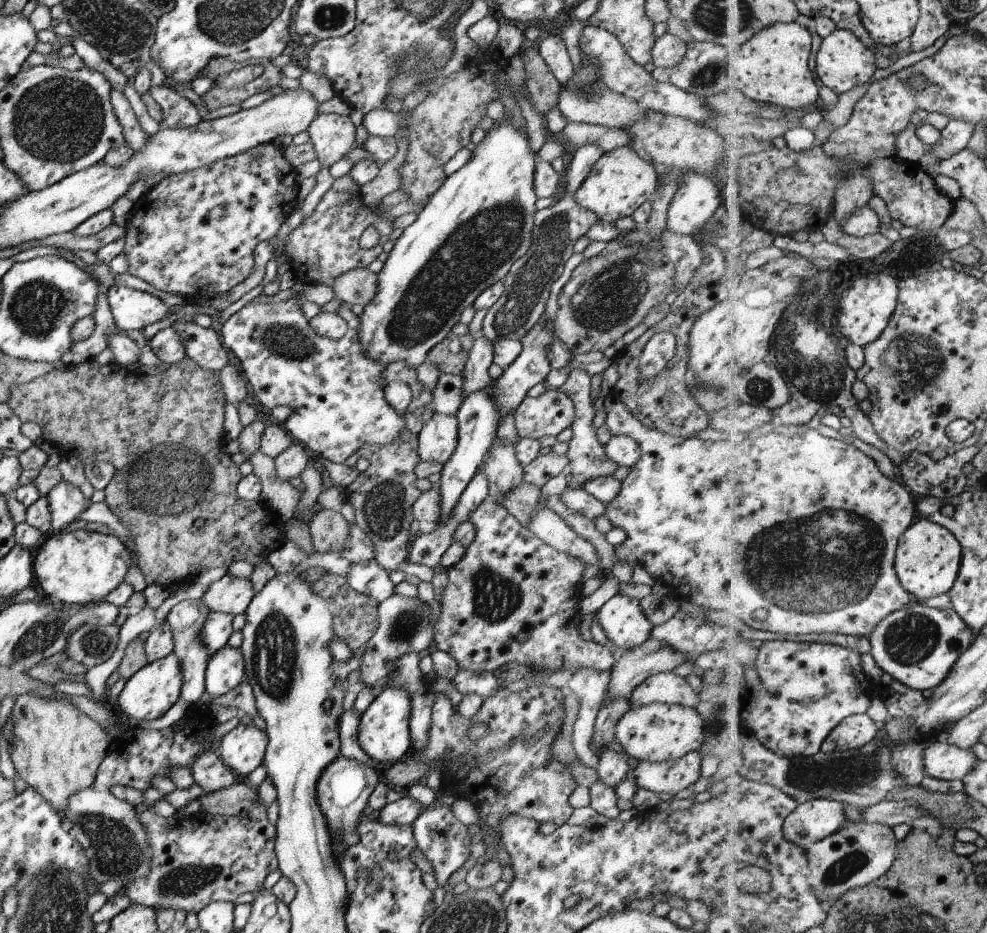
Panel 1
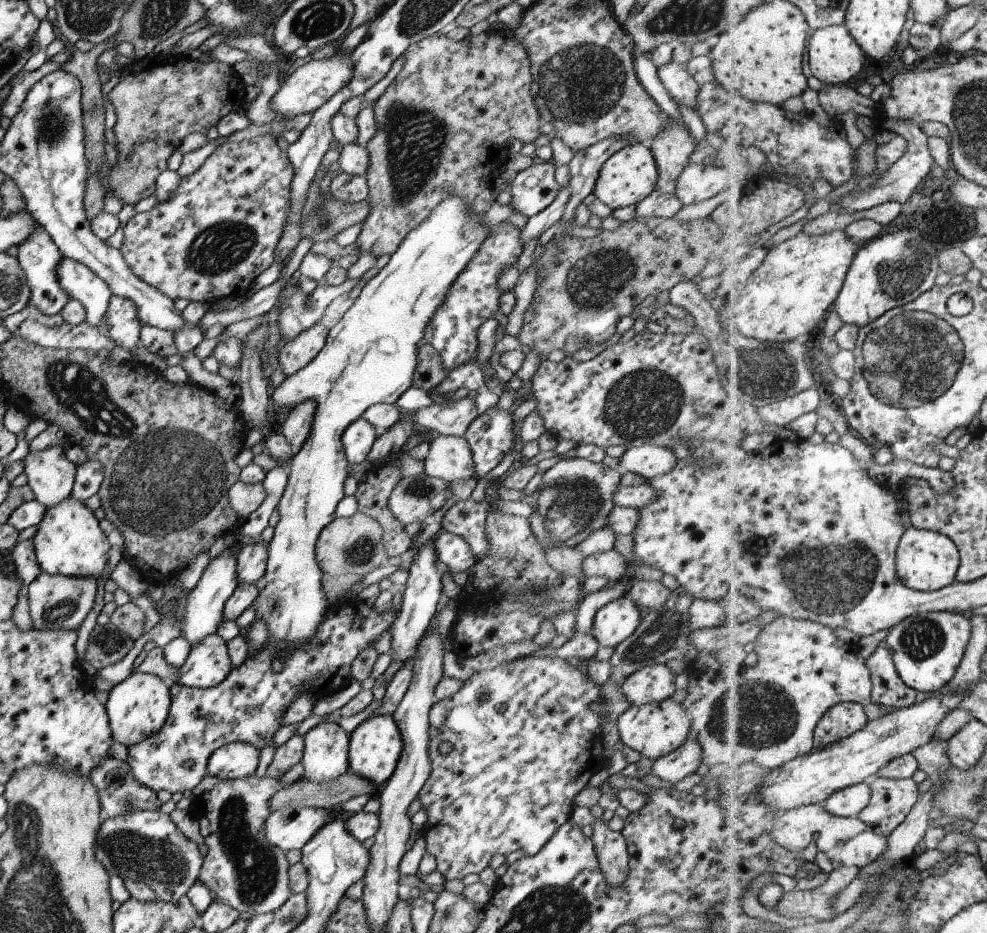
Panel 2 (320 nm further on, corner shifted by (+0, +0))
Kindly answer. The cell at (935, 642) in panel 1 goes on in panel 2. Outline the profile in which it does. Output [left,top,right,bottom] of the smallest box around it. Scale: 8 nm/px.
[885,611,971,693]

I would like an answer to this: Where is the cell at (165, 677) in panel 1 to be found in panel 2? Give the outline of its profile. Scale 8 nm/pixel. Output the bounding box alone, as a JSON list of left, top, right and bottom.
[104,672,170,748]

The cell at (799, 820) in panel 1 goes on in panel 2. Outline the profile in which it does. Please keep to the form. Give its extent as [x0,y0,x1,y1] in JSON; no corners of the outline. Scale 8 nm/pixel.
[823,781,872,817]

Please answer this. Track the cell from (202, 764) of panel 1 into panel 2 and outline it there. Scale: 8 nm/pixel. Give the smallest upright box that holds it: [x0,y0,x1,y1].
[190,775,291,915]

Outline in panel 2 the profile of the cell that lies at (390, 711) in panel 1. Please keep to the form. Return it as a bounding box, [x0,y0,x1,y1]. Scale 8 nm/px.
[348,715,402,788]

